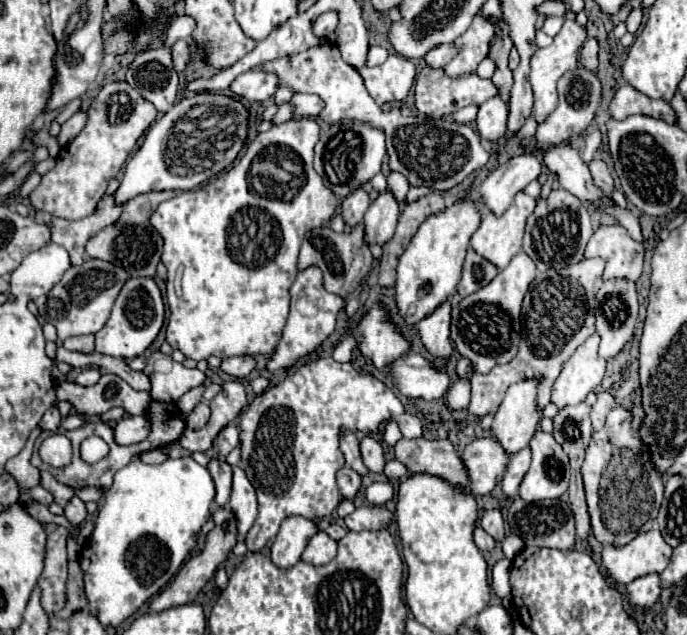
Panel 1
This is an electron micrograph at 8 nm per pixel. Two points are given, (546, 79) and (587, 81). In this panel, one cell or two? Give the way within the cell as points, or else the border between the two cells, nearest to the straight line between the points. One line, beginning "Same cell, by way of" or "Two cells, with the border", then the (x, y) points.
Two cells, with the border (538, 123), (544, 122), (545, 118), (557, 107), (558, 94), (556, 85), (559, 78), (566, 71), (574, 69), (579, 64)

